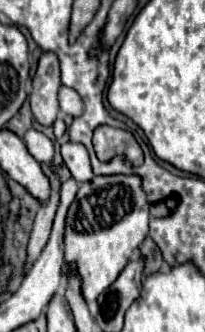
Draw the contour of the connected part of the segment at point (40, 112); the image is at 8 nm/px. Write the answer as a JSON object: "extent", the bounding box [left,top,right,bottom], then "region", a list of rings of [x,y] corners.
{"extent":[30,52,60,126],"region":[[[44,52],[38,70],[32,78],[32,92],[30,92],[30,108],[34,118],[42,126],[52,126],[58,116],[58,88],[60,88],[60,68],[58,58],[52,52]]]}

